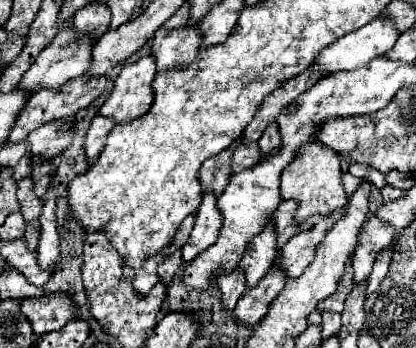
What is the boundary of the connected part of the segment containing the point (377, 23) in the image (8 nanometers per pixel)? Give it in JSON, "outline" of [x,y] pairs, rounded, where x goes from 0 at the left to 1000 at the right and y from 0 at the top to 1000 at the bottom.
{"outline":[[[913,49],[913,55],[899,55],[889,66],[880,66],[875,78],[837,95],[832,106],[817,106],[808,124],[788,129],[755,175],[755,198],[774,198],[779,216],[793,216],[793,210],[813,210],[813,204],[841,204],[841,198],[861,198],[870,187],[885,187],[899,164],[913,164],[923,152],[933,152],[952,112],[962,106],[962,89],[952,83],[947,60],[933,55],[933,49]]]}

